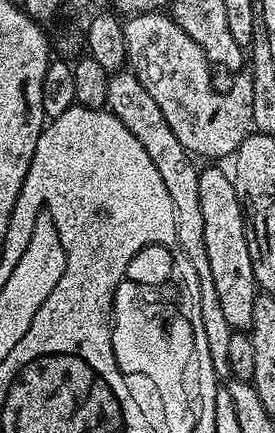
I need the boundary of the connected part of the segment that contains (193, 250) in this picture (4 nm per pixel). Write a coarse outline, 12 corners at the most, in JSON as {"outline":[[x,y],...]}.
{"outline":[[130,70],[109,75],[107,111],[138,138],[172,211],[174,244],[198,274],[202,348],[232,376],[233,329],[206,258],[200,168]]}

